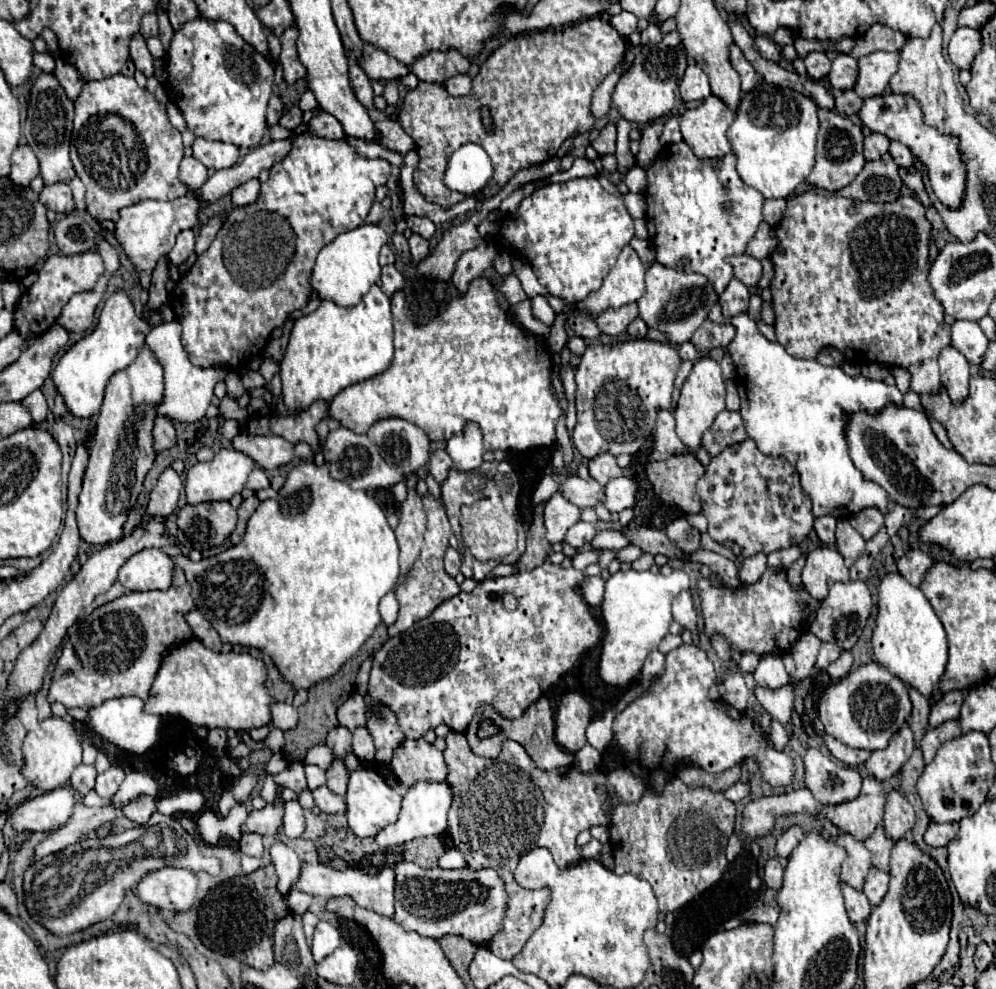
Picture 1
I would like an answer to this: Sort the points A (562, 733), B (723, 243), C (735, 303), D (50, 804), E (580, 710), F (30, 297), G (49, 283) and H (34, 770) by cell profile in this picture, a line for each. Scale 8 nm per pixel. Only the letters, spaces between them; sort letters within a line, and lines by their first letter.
A E
B
C
D
F G
H

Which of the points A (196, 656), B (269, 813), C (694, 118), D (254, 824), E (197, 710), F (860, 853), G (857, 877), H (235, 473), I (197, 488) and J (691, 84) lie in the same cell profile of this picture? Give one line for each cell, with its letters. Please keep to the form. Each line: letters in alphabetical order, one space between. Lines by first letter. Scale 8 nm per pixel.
A E
B D
C
F G
H I
J

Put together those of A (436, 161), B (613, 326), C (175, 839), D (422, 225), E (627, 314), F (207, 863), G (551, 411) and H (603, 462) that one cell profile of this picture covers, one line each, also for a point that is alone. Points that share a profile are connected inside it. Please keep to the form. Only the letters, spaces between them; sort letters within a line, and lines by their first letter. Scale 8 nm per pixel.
A
B E
C F
D
G
H

